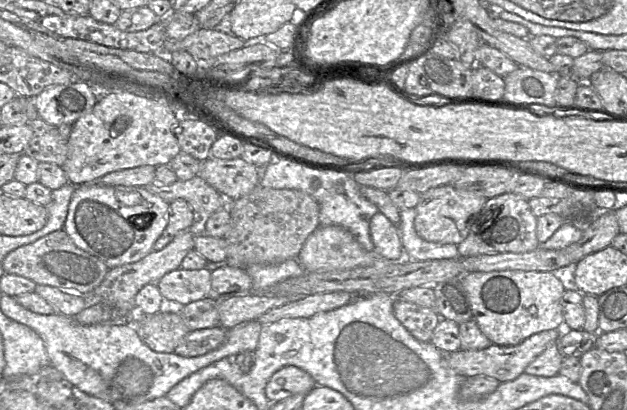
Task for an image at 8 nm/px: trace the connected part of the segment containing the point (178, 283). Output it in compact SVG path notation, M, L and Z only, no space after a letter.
M177 269L164 275L157 287L166 305L184 307L190 303L203 300L210 294L211 271Z

